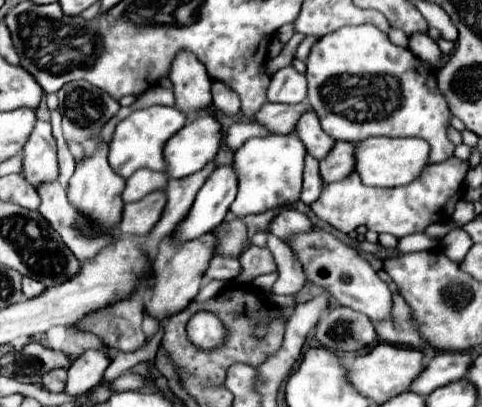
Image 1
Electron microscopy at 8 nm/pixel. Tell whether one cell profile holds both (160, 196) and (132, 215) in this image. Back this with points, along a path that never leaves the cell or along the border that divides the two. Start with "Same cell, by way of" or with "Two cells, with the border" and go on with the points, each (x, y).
Same cell, by way of (135, 209)

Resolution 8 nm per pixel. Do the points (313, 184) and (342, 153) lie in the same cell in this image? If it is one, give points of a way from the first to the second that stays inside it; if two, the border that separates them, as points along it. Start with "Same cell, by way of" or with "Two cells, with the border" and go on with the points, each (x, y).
Two cells, with the border (319, 160), (320, 175), (325, 186)

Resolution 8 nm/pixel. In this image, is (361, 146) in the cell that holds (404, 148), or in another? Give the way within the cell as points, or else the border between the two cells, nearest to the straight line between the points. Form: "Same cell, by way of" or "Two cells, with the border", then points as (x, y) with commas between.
Same cell, by way of (399, 152)

